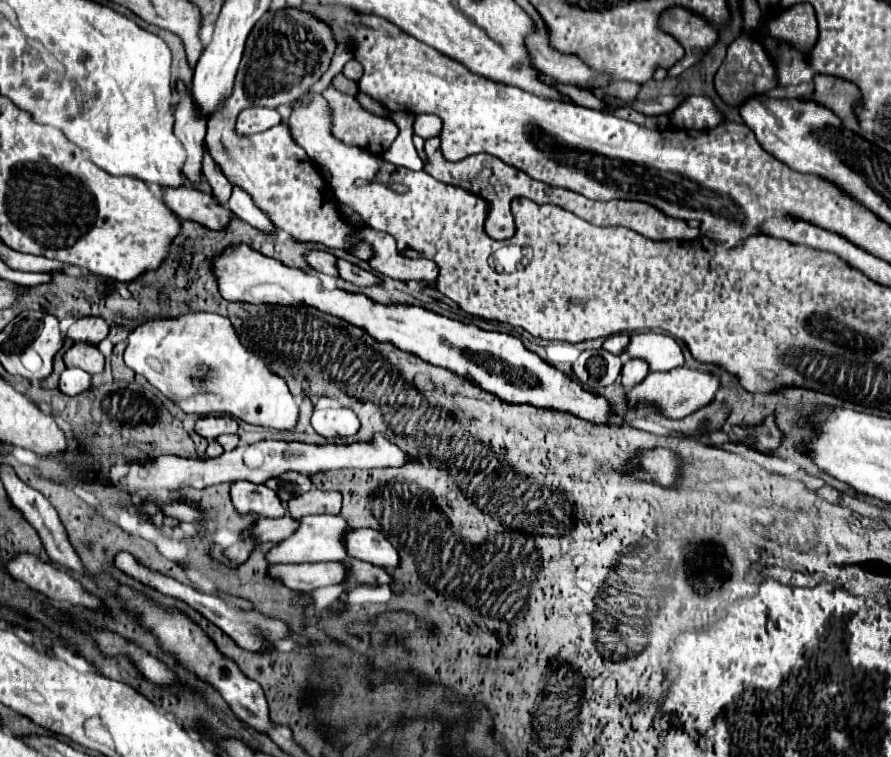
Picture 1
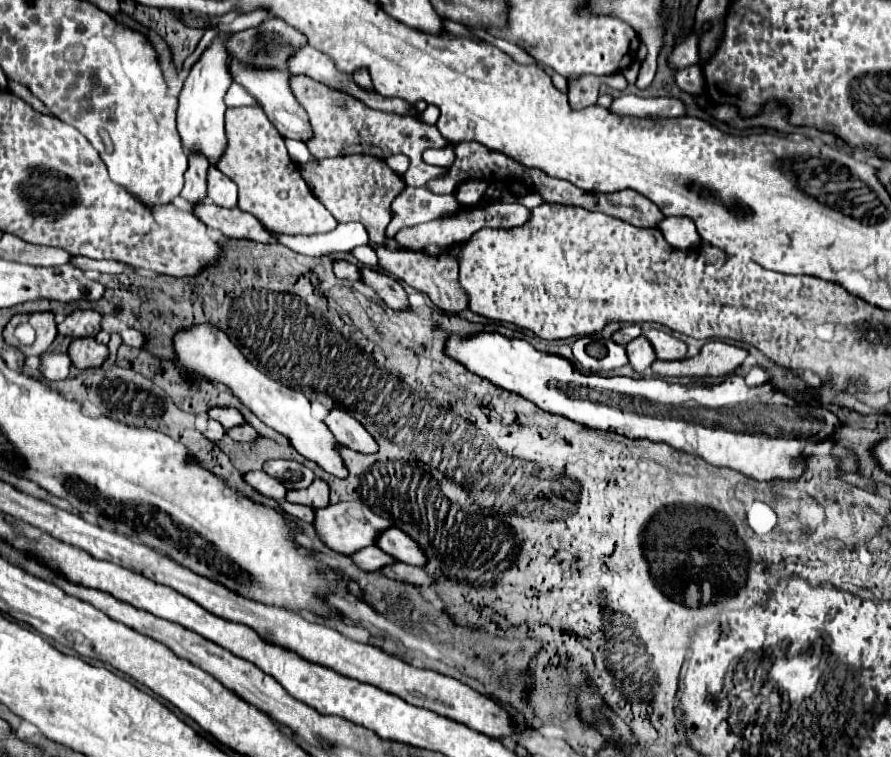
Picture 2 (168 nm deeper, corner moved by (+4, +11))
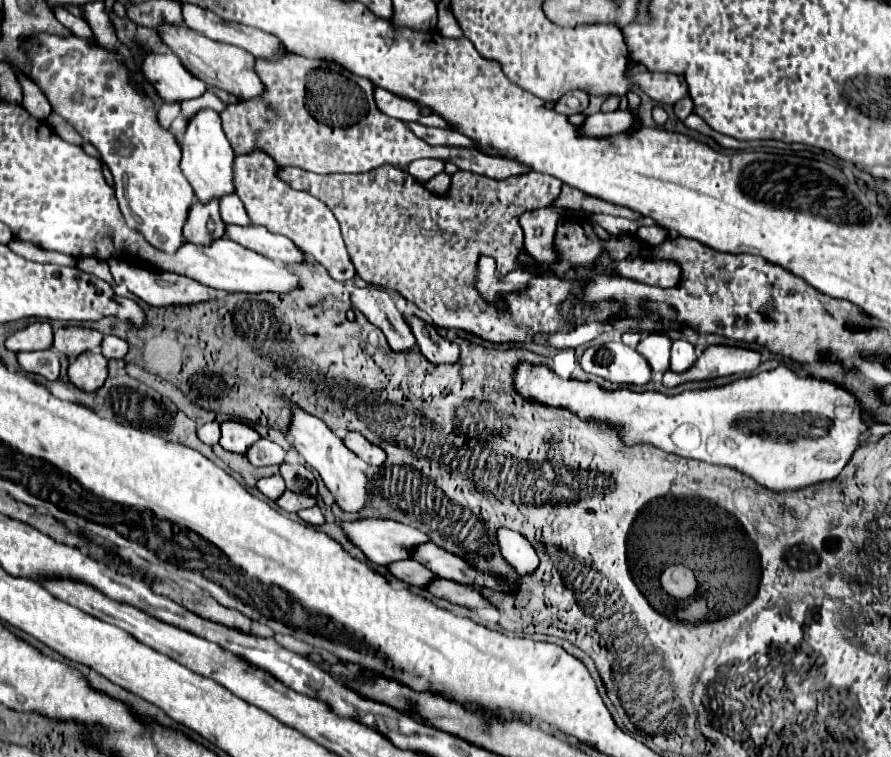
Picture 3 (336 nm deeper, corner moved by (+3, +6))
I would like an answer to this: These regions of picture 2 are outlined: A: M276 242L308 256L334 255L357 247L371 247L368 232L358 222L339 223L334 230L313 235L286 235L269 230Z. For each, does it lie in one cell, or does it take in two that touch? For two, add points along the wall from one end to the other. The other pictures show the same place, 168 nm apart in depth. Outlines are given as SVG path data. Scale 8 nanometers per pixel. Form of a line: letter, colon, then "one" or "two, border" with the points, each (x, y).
A: one

